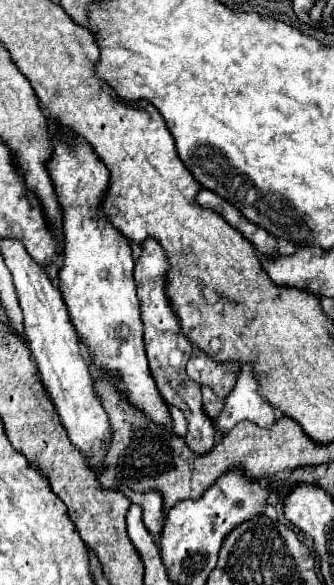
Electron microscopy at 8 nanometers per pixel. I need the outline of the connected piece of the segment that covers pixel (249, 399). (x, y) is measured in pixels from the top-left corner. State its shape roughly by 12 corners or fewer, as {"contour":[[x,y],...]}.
{"contour":[[250,367],[214,421],[226,435],[244,419],[258,427],[276,423],[274,409],[258,395]]}

